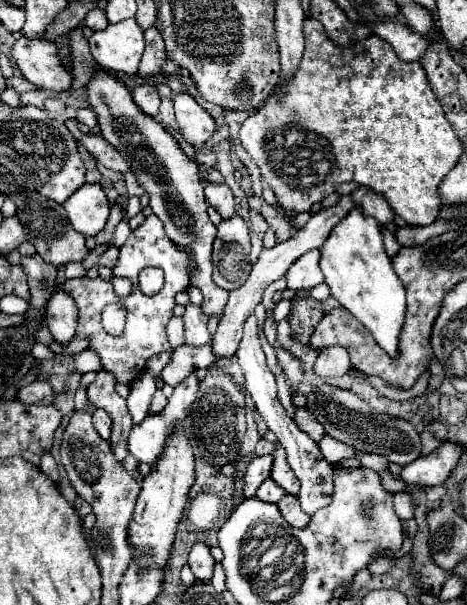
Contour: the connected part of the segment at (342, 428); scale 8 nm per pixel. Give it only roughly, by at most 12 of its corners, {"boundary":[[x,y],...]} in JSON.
{"boundary":[[334,385],[306,407],[342,443],[406,465],[420,457],[410,422],[372,411]]}

